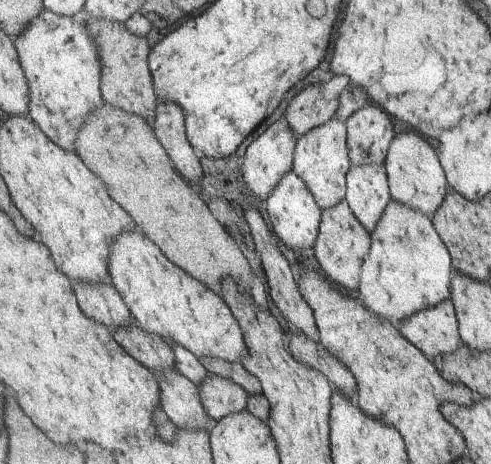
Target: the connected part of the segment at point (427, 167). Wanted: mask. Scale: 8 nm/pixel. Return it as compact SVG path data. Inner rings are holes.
M402 132L395 138L390 147L390 153L385 163L388 181L390 182L390 194L393 200L407 204L417 212L423 212L433 218L435 212L443 206L449 189L451 188L443 169L437 150L415 132Z

